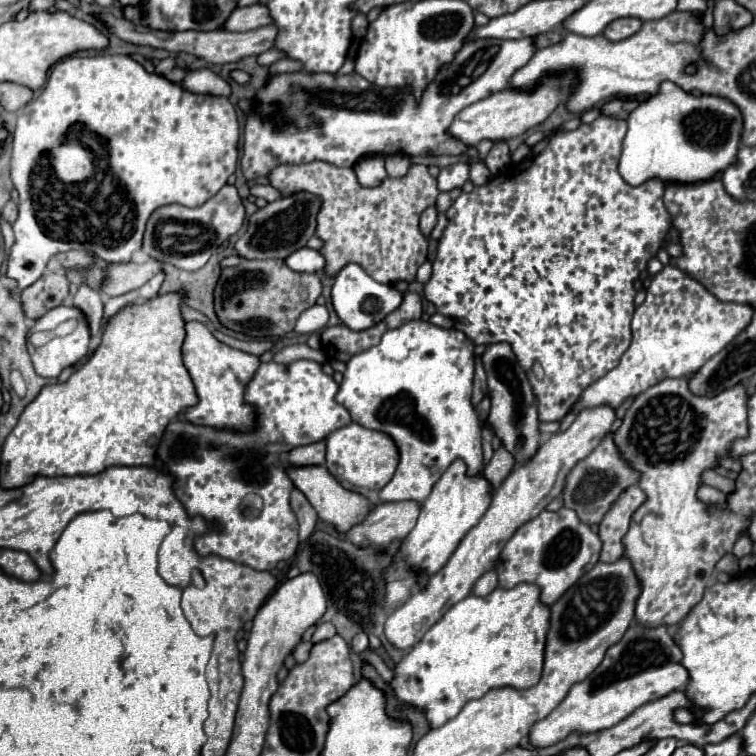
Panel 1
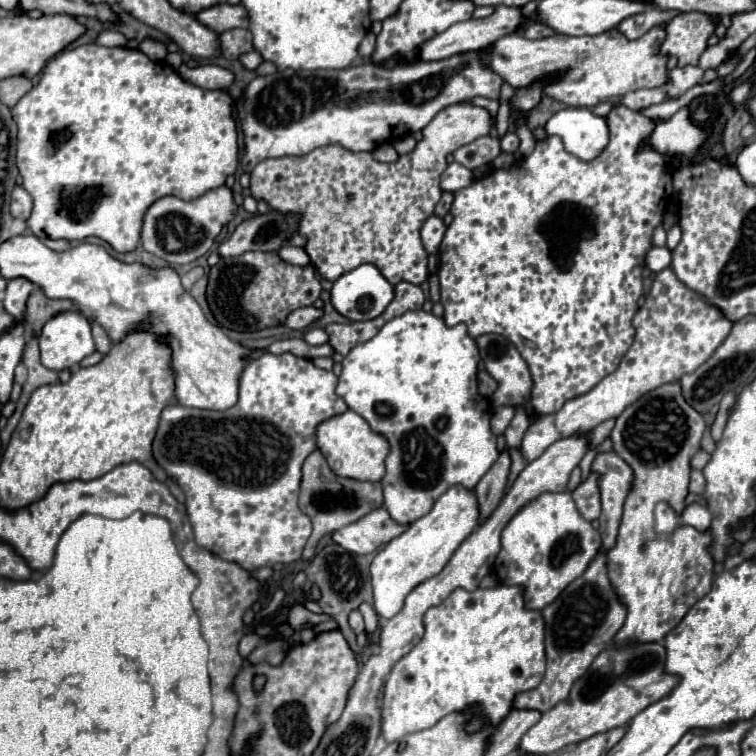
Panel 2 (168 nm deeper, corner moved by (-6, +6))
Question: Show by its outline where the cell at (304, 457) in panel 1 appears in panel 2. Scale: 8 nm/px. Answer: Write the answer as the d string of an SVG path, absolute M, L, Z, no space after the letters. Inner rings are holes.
M314 451L314 453L304 461L302 487L300 487L300 501L298 501L298 505L300 505L302 513L306 513L306 515L312 519L312 525L314 525L314 531L312 531L312 535L310 535L306 547L308 547L308 549L316 549L316 543L318 543L324 535L328 535L328 533L332 533L332 531L336 531L336 529L340 529L340 527L344 527L344 525L348 525L348 523L354 523L354 521L362 519L364 515L368 515L368 513L374 511L374 509L380 509L380 507L384 505L384 499L382 499L380 481L372 483L372 481L342 479L342 477L338 477L338 475L334 475L334 473L330 471L330 467L326 465L326 459L320 455L320 451Z

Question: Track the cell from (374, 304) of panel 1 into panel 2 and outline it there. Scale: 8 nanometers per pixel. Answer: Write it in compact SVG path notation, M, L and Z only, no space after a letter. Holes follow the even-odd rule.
M360 265L332 283L330 301L350 321L378 317L394 297L394 287L374 265Z

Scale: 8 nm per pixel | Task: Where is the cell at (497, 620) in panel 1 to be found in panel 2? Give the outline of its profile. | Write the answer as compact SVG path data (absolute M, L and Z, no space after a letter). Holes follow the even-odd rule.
M496 585L490 589L480 589L480 593L478 589L456 589L440 605L426 611L424 637L390 671L382 699L382 737L386 743L394 743L408 733L416 733L430 723L440 721L444 715L458 711L472 715L470 723L466 723L464 727L466 733L476 733L490 723L492 727L496 727L510 713L512 701L518 693L538 687L544 677L544 663L544 621L540 611L524 609L524 597L520 587Z

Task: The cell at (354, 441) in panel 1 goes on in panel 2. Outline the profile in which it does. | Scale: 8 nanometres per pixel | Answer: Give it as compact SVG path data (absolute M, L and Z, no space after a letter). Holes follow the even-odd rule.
M348 409L336 417L322 421L316 427L316 449L324 455L330 469L338 477L350 477L358 481L380 481L384 477L384 459L390 451L390 445L382 435L370 431L368 423L360 415Z

